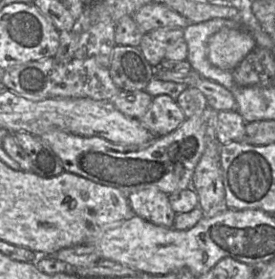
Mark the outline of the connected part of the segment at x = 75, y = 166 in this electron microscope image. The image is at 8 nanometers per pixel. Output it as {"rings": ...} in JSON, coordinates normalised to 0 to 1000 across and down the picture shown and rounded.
{"rings":[[[709,409],[604,487],[564,491],[509,523],[436,520],[375,495],[298,491],[218,466],[171,470],[138,491],[218,566],[233,616],[415,670],[451,695],[549,677],[618,699],[695,677],[705,606],[749,527],[745,477],[742,412]]]}

